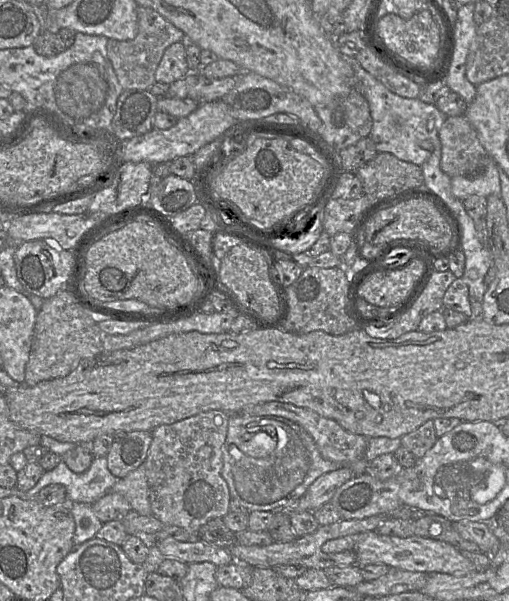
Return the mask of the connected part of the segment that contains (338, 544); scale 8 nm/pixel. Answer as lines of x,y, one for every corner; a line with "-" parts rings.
367,531
332,539
322,545
322,551
325,554
334,554
346,550
355,552
359,567
370,564
385,564
390,568
410,572
443,573
457,577
474,572
473,564
451,544
417,535
400,538
381,535
376,531

